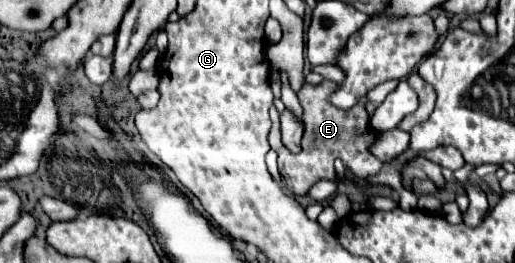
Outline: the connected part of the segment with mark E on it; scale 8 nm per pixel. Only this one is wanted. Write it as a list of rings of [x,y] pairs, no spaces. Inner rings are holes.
[[[325,79],[319,85],[305,83],[299,91],[299,95],[309,95],[309,105],[303,103],[305,107],[305,137],[303,137],[303,151],[293,155],[281,141],[281,125],[279,125],[279,111],[271,107],[271,121],[273,129],[269,133],[269,145],[271,149],[279,155],[279,173],[283,177],[283,183],[289,191],[295,195],[305,195],[317,181],[329,179],[335,181],[335,169],[333,163],[339,159],[339,149],[349,147],[353,149],[353,159],[357,161],[357,171],[365,171],[365,177],[375,175],[381,169],[381,159],[371,153],[371,145],[379,139],[379,133],[373,131],[369,123],[369,113],[367,113],[367,97],[361,97],[357,105],[351,109],[339,109],[331,103],[331,95],[339,89],[339,83]]]

